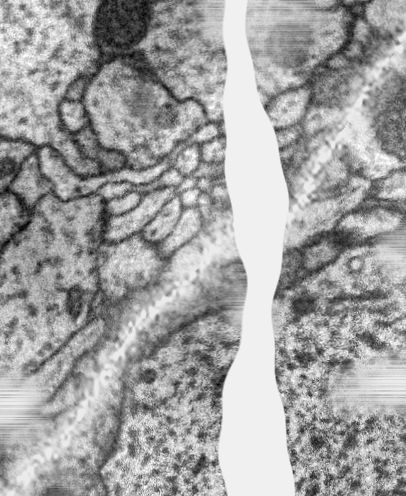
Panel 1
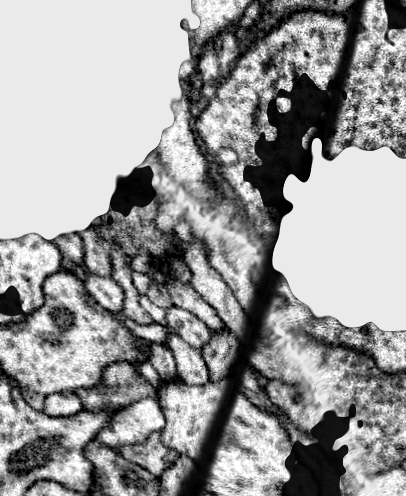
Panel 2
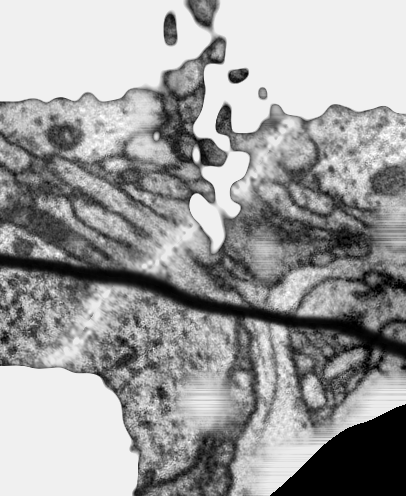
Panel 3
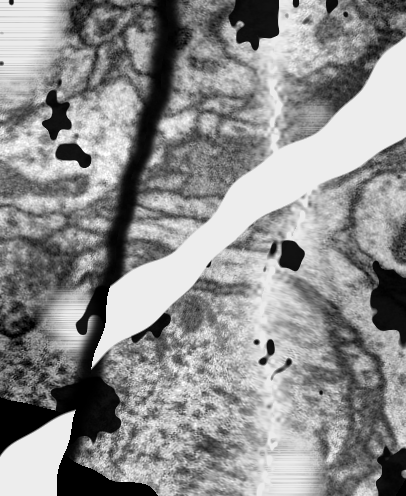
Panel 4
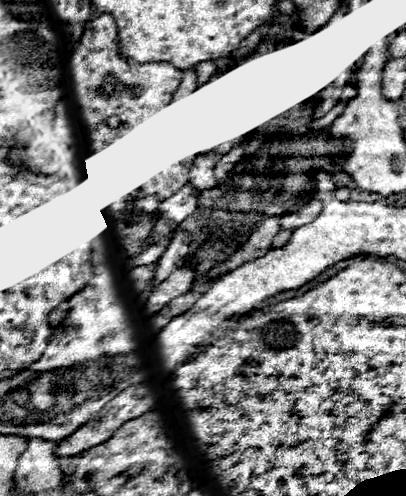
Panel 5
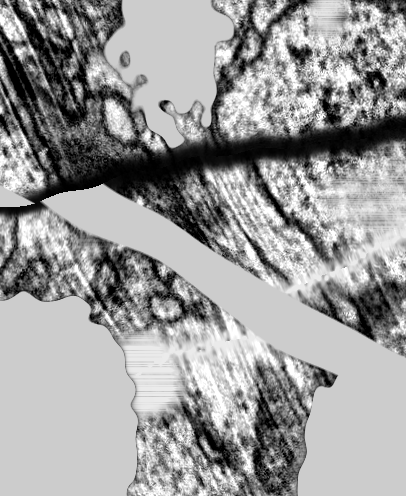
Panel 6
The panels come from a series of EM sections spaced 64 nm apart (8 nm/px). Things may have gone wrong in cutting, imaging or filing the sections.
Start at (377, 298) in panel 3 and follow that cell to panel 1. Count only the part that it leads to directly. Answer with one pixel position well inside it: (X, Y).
(383, 125)

